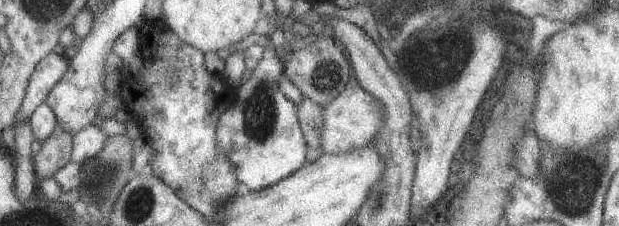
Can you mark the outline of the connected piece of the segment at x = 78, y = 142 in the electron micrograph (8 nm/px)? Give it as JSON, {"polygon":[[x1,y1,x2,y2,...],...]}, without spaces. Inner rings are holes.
{"polygon":[[89,125,81,128,72,134,70,162,77,165,87,162,103,148,105,140,107,140,107,135,98,126]]}

